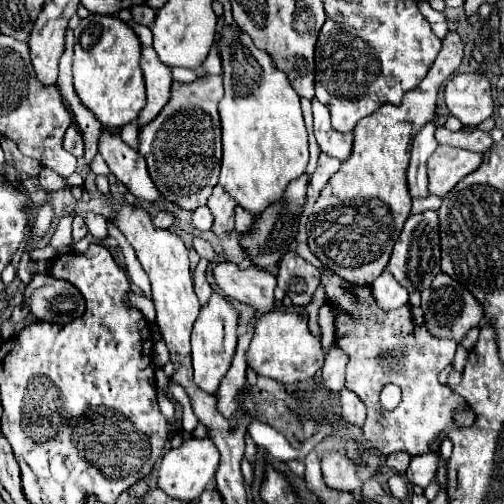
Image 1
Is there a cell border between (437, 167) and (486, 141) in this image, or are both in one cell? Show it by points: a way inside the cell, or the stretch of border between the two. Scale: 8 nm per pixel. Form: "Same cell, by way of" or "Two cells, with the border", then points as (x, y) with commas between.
Two cells, with the border (439, 144), (451, 145), (455, 148), (467, 149), (468, 151), (475, 151), (485, 154)

